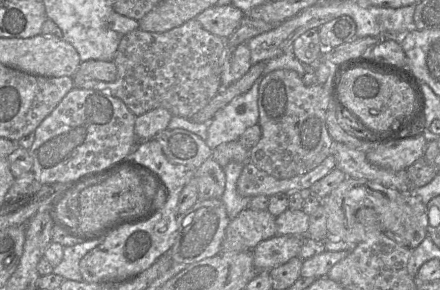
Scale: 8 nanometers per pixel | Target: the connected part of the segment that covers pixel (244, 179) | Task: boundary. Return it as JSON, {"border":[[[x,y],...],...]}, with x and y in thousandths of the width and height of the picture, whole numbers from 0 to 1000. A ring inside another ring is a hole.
{"border":[[[748,531],[718,579],[700,597],[657,617],[630,617],[589,586],[570,559],[555,566],[539,621],[539,662],[559,683],[586,672],[614,679],[632,666],[682,659],[705,645],[764,579],[757,531]]]}

